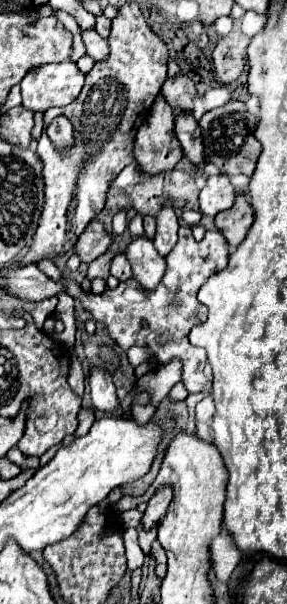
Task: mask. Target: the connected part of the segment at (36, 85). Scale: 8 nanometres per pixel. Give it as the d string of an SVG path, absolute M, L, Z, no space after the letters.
M75 62L37 66L21 80L23 106L33 112L45 112L51 106L67 106L79 96L85 74Z

